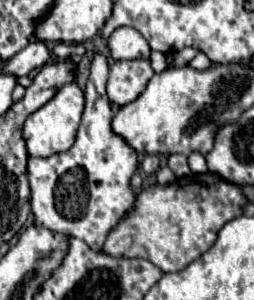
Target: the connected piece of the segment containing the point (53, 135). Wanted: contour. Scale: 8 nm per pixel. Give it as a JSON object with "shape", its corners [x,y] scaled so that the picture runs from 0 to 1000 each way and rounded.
{"shape":[[[287,270],[287,277],[248,283],[201,337],[185,337],[161,363],[122,377],[98,397],[98,417],[91,417],[91,457],[106,470],[114,517],[193,523],[209,510],[264,503],[295,470],[295,443],[303,443],[303,423],[311,423],[311,403],[319,403],[327,357],[335,357],[335,317],[319,303],[319,290]]]}

